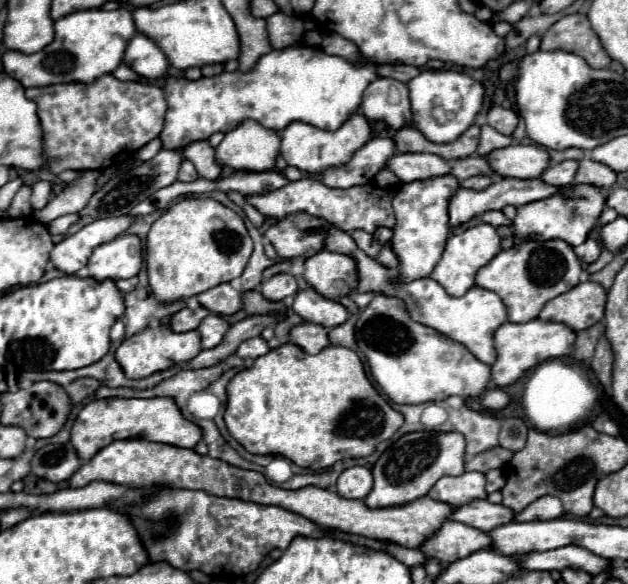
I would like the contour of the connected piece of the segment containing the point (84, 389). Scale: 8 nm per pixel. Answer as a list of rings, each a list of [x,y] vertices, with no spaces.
[[[77,379],[77,381],[69,383],[69,385],[65,387],[65,391],[67,391],[67,395],[71,397],[73,403],[81,403],[85,397],[93,395],[99,385],[101,385],[101,383],[99,383],[97,379]]]

